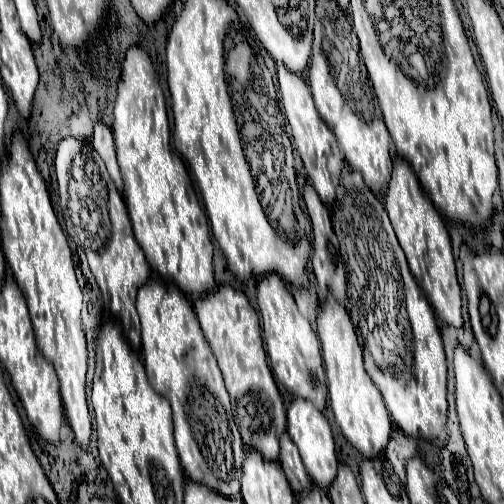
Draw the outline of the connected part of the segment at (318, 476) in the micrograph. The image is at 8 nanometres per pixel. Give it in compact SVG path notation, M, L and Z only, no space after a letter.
M296 398L296 400L292 400L292 404L288 408L288 434L296 442L310 478L320 488L328 488L336 478L338 458L336 458L336 444L334 444L332 428L328 424L326 416L320 410L316 410L312 402L308 402L304 398Z

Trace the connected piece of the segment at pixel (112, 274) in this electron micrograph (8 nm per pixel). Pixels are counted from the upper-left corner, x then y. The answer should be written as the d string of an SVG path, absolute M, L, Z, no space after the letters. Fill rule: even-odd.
M72 136L64 138L56 150L56 174L60 206L70 238L84 248L90 270L102 290L102 300L122 320L124 334L134 352L140 352L140 326L132 324L130 308L136 300L136 292L146 284L150 276L150 266L132 234L132 224L128 210L120 192L116 190L102 158L96 154L90 142L76 140Z

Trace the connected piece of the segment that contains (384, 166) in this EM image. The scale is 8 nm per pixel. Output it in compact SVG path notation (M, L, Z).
M320 44L312 46L308 84L314 94L316 110L322 116L322 120L328 124L328 128L334 132L334 136L340 144L340 150L346 156L346 162L364 176L364 182L368 182L368 188L374 194L384 192L388 186L388 180L390 180L390 170L392 170L388 128L384 126L384 122L376 122L376 126L368 126L368 122L360 122L360 118L356 118L356 114L352 114L352 110L348 110L348 106L344 106L344 98L340 98L340 90L336 90L336 84L332 82L332 74L328 74L328 58L324 58Z

